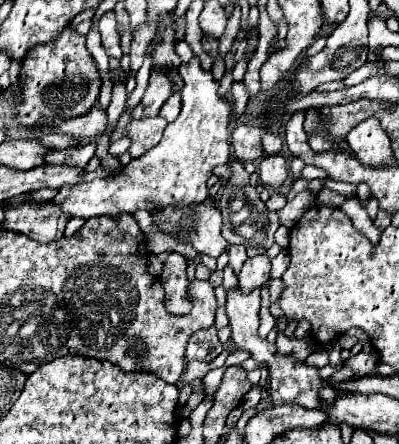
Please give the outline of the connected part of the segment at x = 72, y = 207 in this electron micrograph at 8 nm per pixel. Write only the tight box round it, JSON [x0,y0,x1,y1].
[40,57,232,217]

